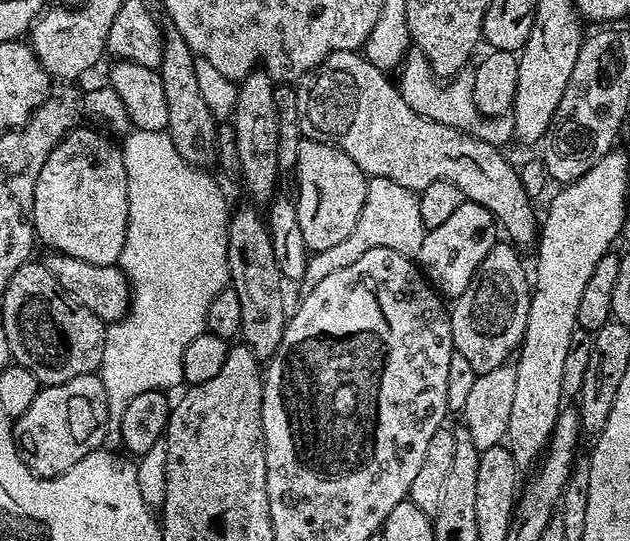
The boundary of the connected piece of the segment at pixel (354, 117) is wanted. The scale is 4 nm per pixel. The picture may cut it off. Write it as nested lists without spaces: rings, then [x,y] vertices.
[[[344,50],[329,54],[315,69],[299,79],[295,89],[299,130],[306,139],[338,146],[347,152],[347,156],[351,156],[351,160],[355,160],[355,164],[359,164],[361,171],[369,178],[390,178],[395,180],[395,184],[403,184],[403,188],[420,192],[435,180],[447,180],[461,189],[462,199],[486,206],[497,219],[498,227],[509,233],[506,234],[508,241],[514,246],[532,247],[538,241],[539,214],[533,211],[533,202],[525,191],[524,180],[500,154],[502,151],[491,143],[437,123],[409,108],[394,79],[386,71],[375,68],[375,64],[365,59],[364,53]]]

